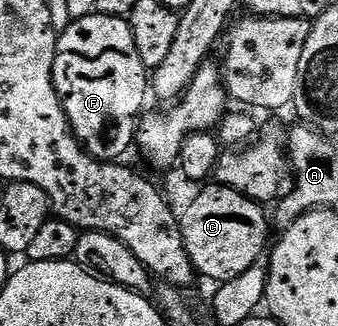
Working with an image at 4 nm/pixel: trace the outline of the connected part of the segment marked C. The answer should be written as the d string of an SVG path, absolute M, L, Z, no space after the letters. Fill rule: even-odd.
M212 182L211 187L203 185L198 188L199 196L187 207L187 212L182 212L181 226L183 229L183 240L185 249L189 253L191 263L195 266L196 272L207 279L215 279L216 284L227 283L233 277L241 277L245 269L260 262L268 250L267 223L269 227L269 215L265 212L264 204L251 199L248 195L242 195L228 187L222 187L217 182Z

